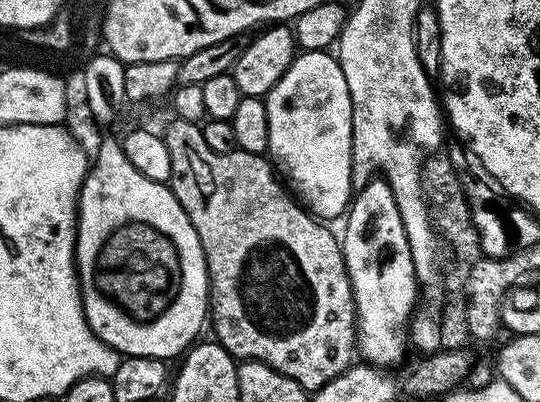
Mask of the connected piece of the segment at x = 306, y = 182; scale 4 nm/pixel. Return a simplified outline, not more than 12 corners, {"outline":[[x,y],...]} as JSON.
{"outline":[[332,52],[264,98],[268,152],[325,223],[353,184],[353,108]]}

